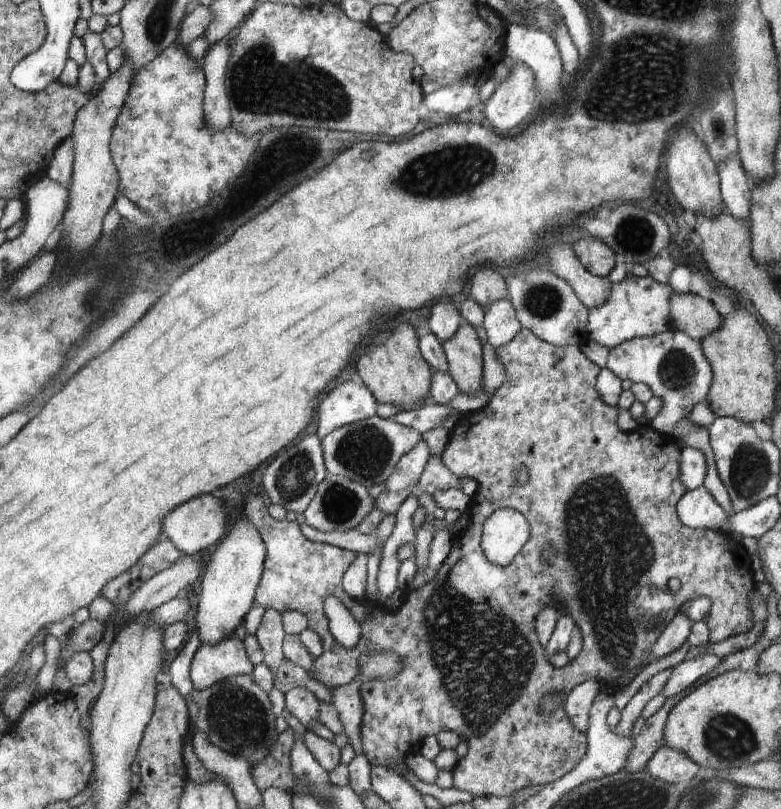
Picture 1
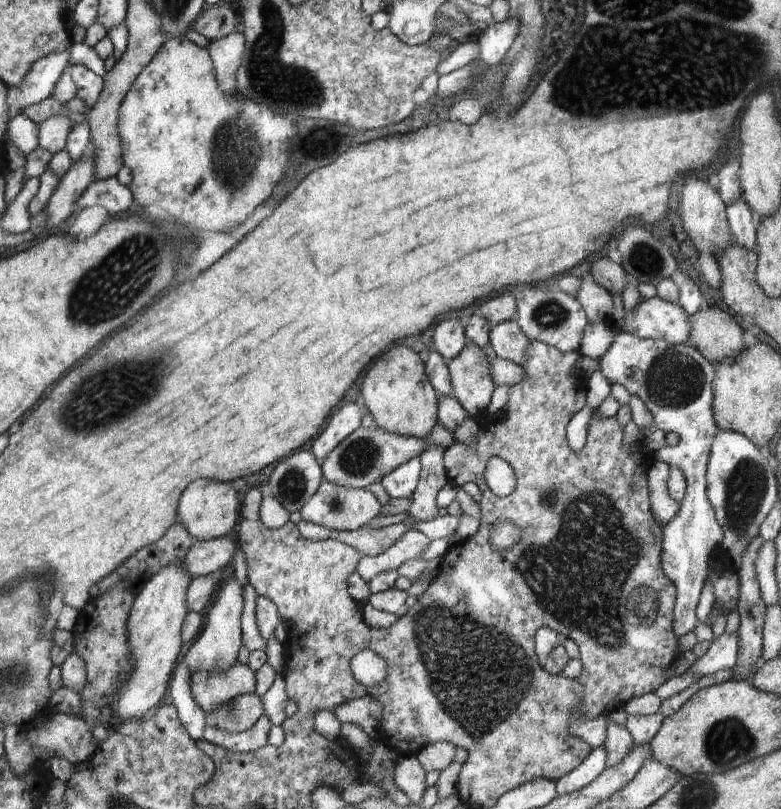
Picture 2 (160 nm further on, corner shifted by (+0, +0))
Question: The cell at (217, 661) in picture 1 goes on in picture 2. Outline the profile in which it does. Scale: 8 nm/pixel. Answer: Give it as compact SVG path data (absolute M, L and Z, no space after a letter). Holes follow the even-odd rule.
M236 662L225 673L196 673L189 683L194 700L210 717L217 707L241 695L255 694L257 680L255 670Z

